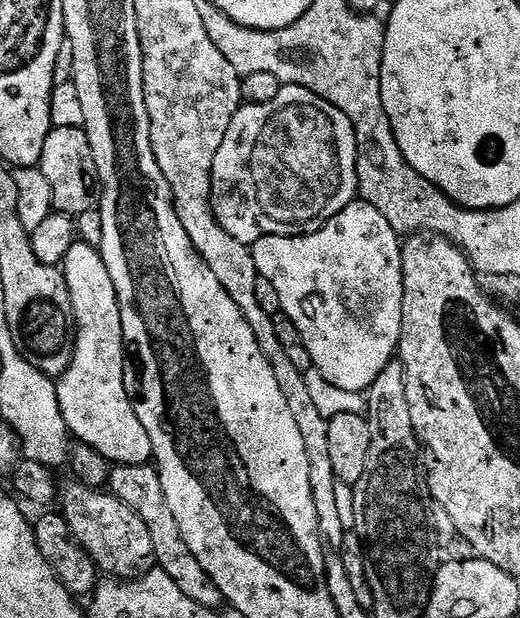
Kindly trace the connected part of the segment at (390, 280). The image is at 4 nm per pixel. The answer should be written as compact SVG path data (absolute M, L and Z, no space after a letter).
M357 199L351 201L342 211L338 211L338 215L334 215L334 219L330 219L330 223L326 223L318 231L307 233L301 237L283 237L282 235L263 237L253 243L250 248L252 258L256 264L257 274L270 279L270 283L274 283L274 291L278 291L282 313L293 321L301 333L301 339L304 340L305 348L310 353L310 359L313 360L315 369L334 387L338 387L342 391L350 391L351 393L364 393L367 391L374 383L374 379L378 379L378 375L382 375L382 371L386 371L386 367L397 356L400 348L402 303L404 302L404 276L402 275L404 250L402 248L401 234L396 233L394 227L390 227L390 223L385 217L375 207L370 207L370 203Z

